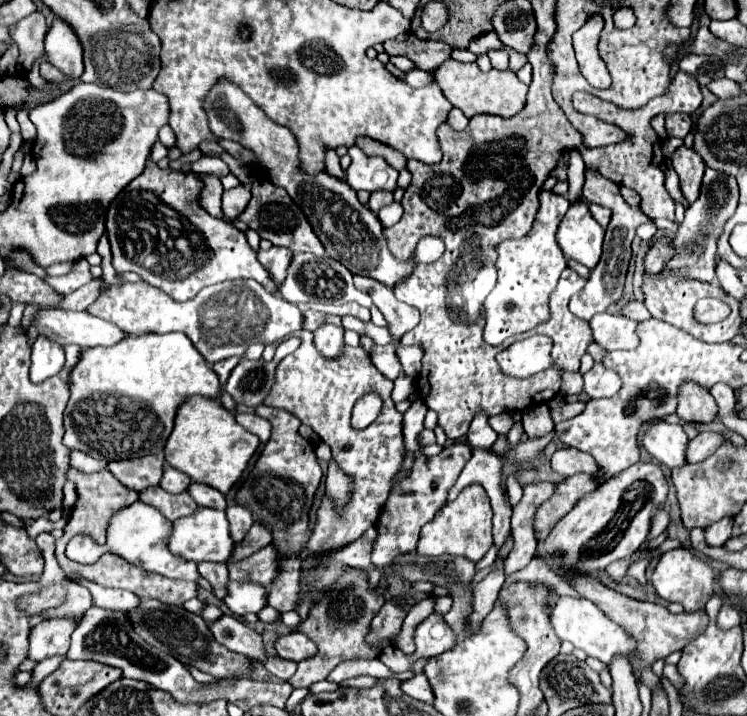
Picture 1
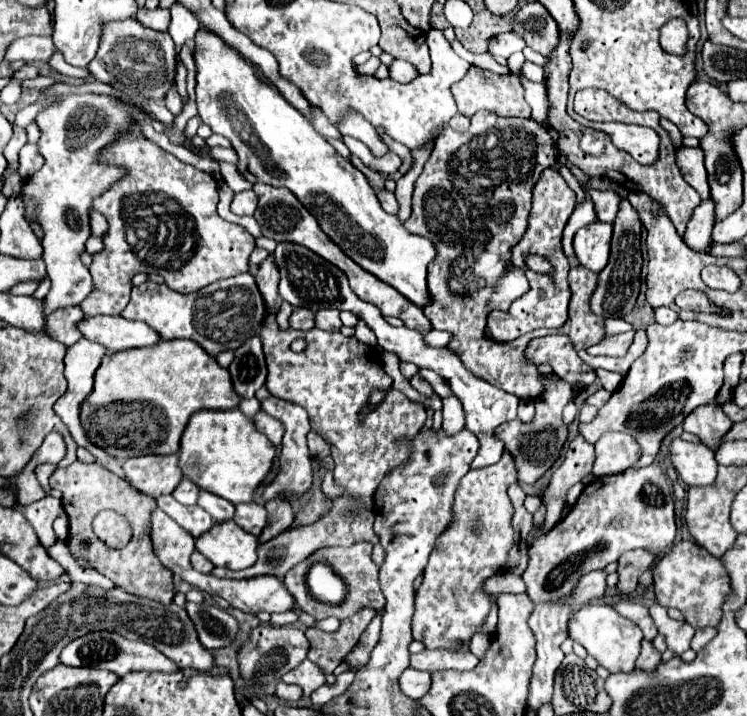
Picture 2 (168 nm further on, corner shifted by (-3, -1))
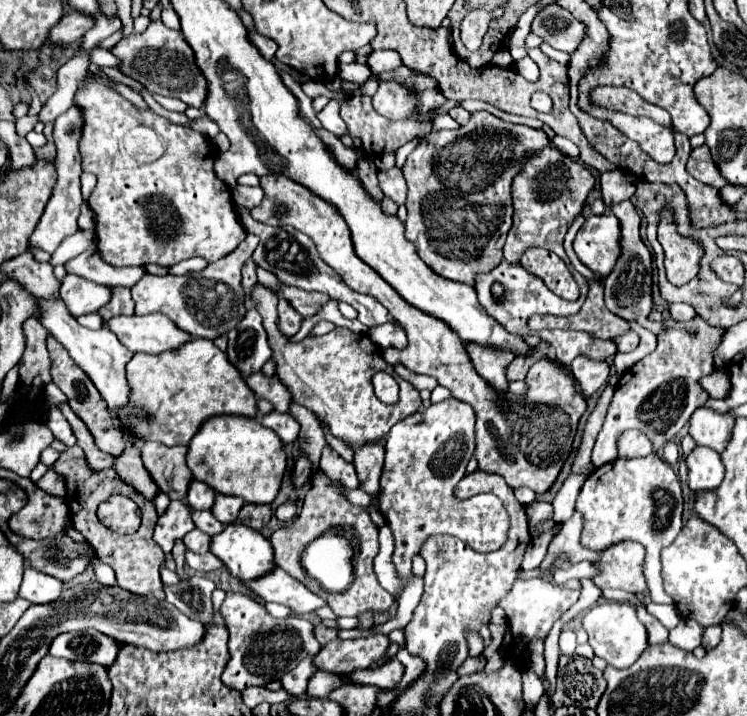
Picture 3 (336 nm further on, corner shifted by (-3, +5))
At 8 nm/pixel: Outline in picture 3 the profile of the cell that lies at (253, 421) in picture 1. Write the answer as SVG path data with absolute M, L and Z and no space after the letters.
M271 411L271 413L263 415L261 423L263 423L265 427L273 429L273 431L279 435L279 439L281 439L283 443L293 443L293 441L297 439L299 423L297 423L297 419L295 419L293 415L289 415L289 413Z

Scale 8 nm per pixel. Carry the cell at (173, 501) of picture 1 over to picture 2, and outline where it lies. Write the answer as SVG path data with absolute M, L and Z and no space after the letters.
M161 495L161 499L157 499L157 507L163 509L165 513L169 513L195 539L213 527L213 519L205 509L201 509L199 505L185 507L185 505L177 503L173 495Z

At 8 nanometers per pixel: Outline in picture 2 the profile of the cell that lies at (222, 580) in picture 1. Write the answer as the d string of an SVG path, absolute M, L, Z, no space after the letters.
M193 551L193 553L191 553L191 565L193 565L197 571L201 571L201 573L211 573L211 569L213 569L213 565L209 563L209 559L205 559L199 551Z

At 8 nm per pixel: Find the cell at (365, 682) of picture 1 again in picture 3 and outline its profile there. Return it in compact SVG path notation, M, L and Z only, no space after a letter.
M315 673L311 679L309 679L309 685L307 685L307 695L311 697L327 697L333 689L341 687L341 685L347 685L349 679L345 675L333 675L333 673Z

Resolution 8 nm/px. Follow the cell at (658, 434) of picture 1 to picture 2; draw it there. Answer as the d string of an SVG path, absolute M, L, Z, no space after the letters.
M675 439L669 449L669 459L679 477L689 487L713 485L717 477L715 453L709 451L703 443L687 443L683 439Z

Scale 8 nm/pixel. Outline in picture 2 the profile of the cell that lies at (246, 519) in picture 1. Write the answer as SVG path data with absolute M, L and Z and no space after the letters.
M241 503L237 505L233 521L253 535L261 535L267 525L267 511L261 503Z

